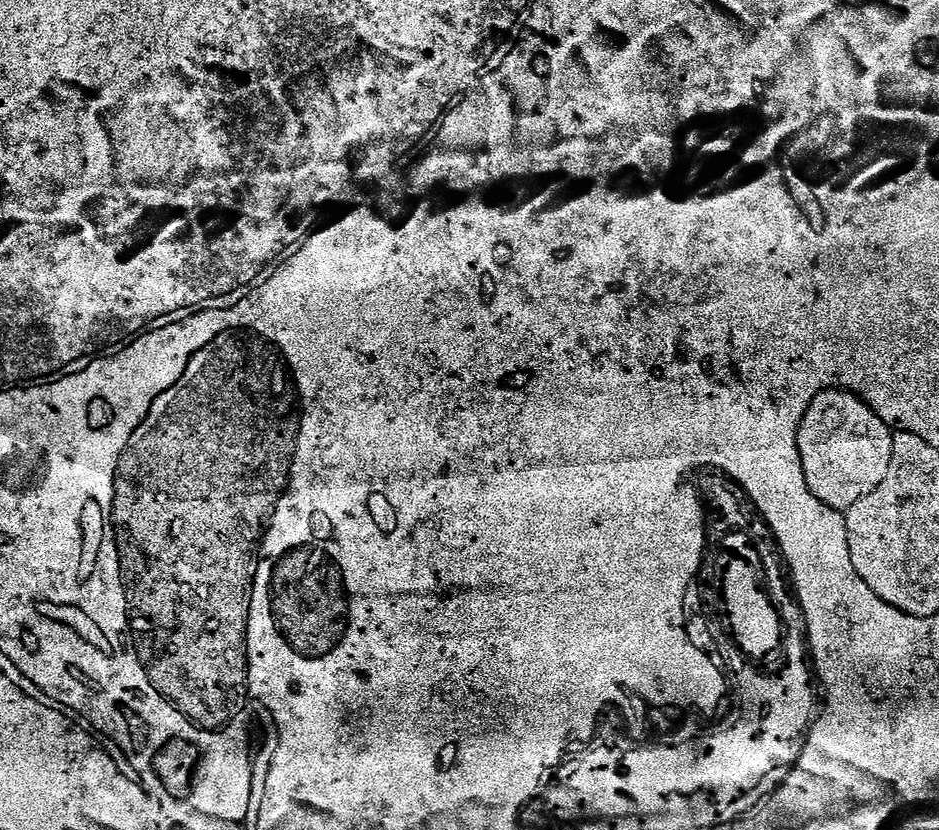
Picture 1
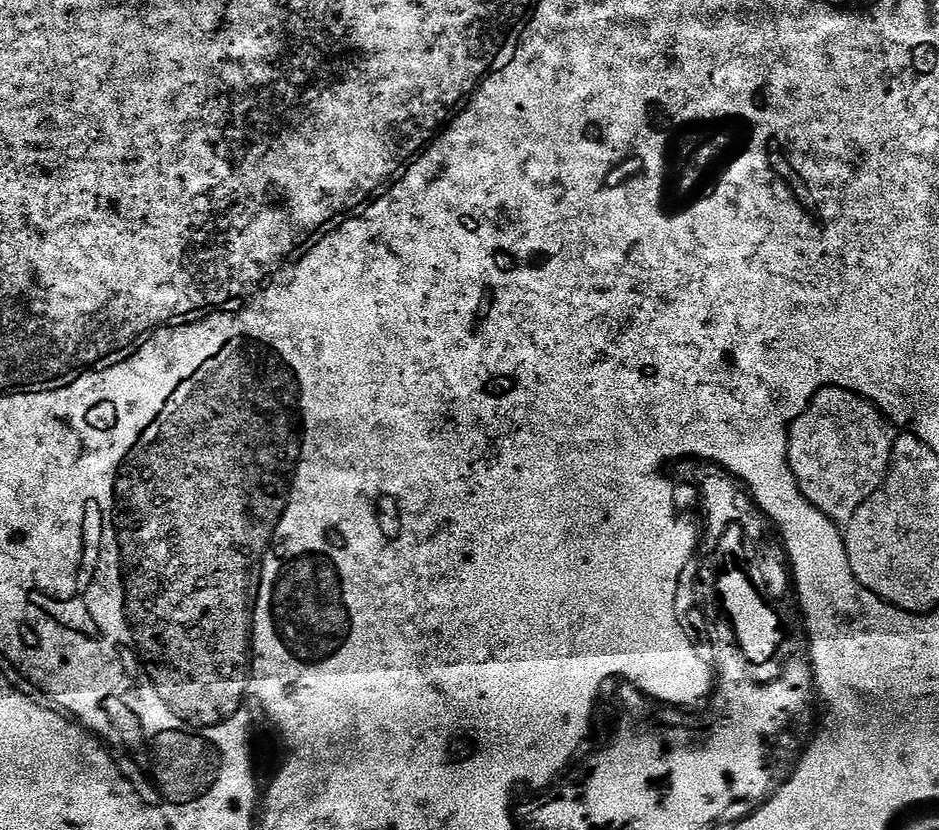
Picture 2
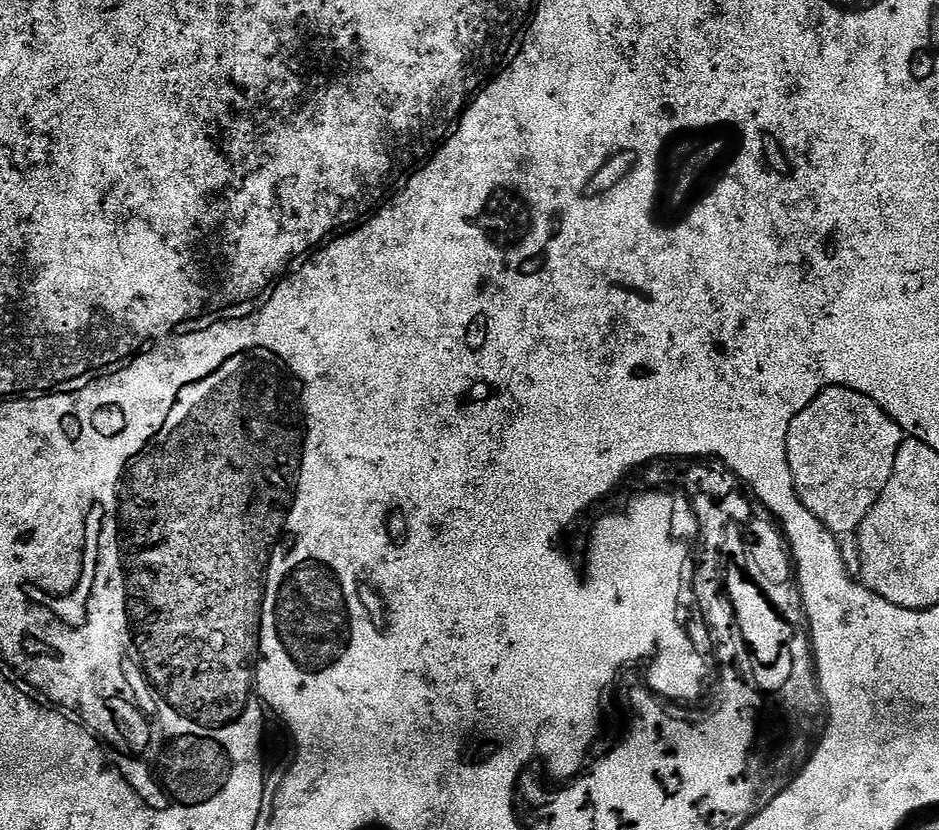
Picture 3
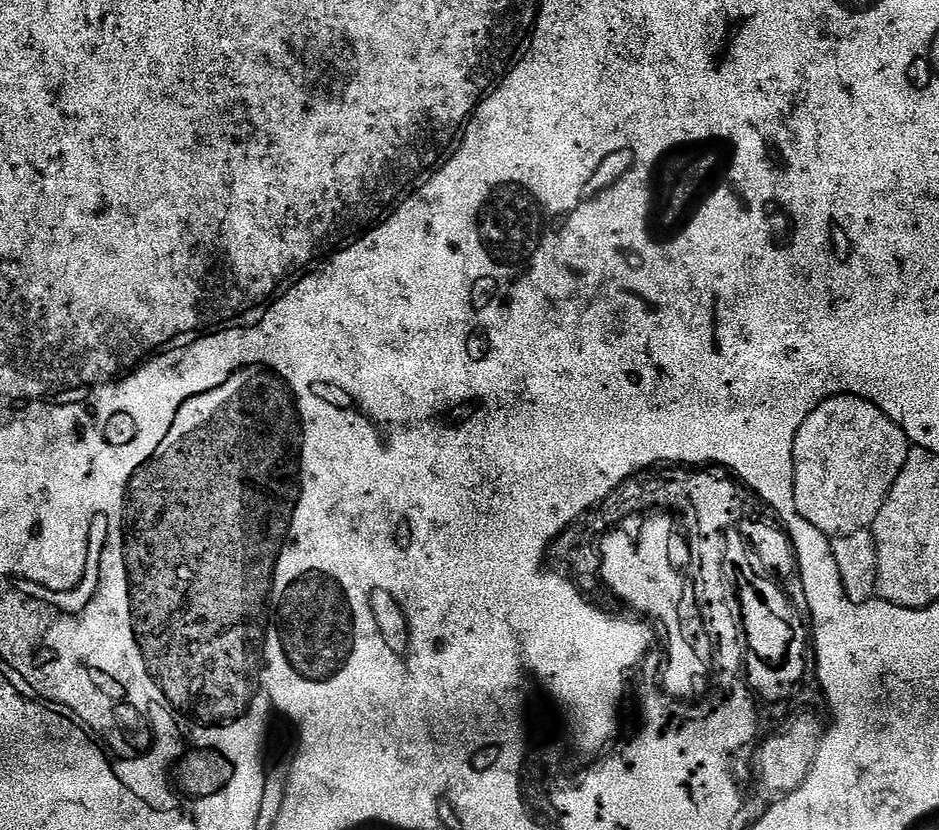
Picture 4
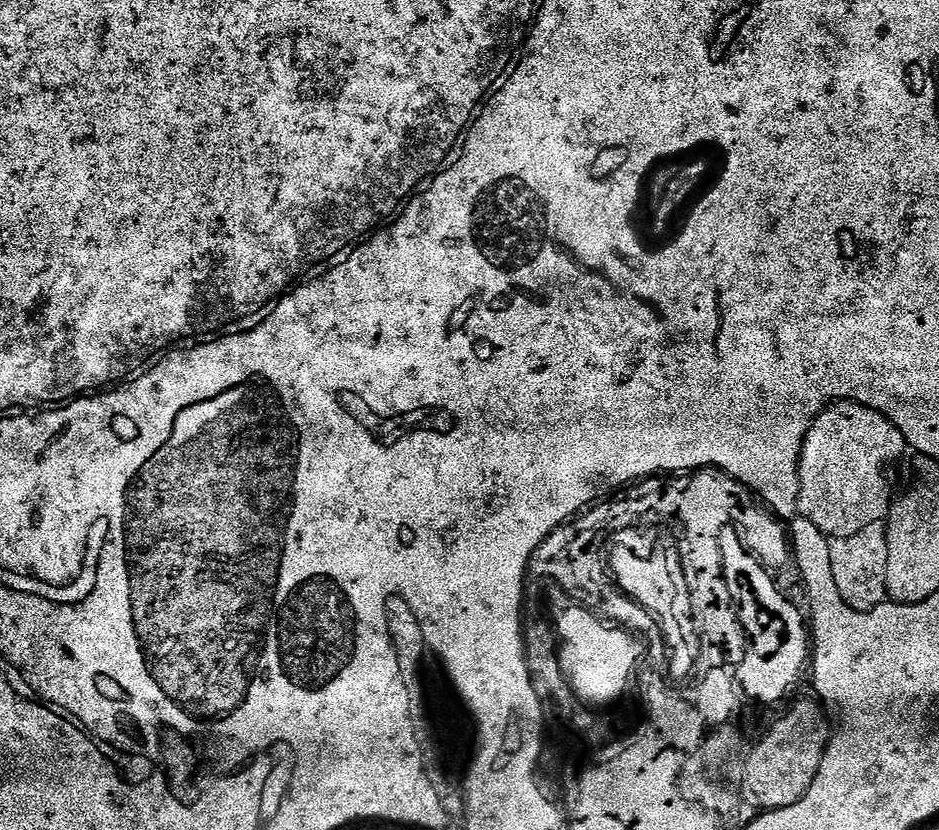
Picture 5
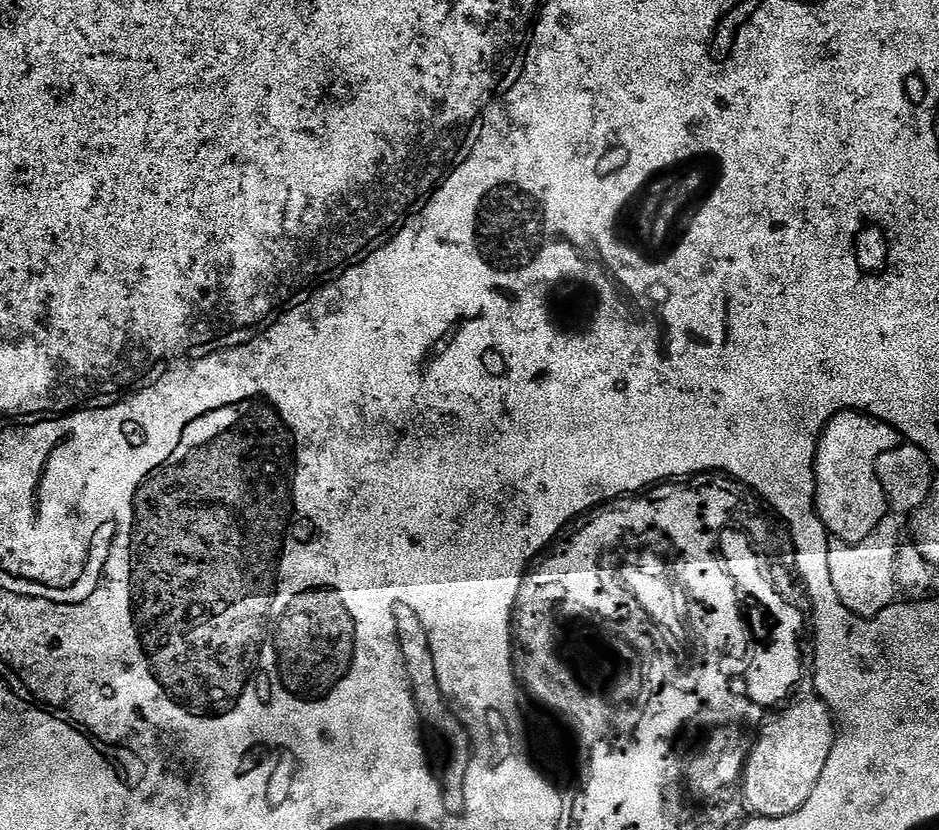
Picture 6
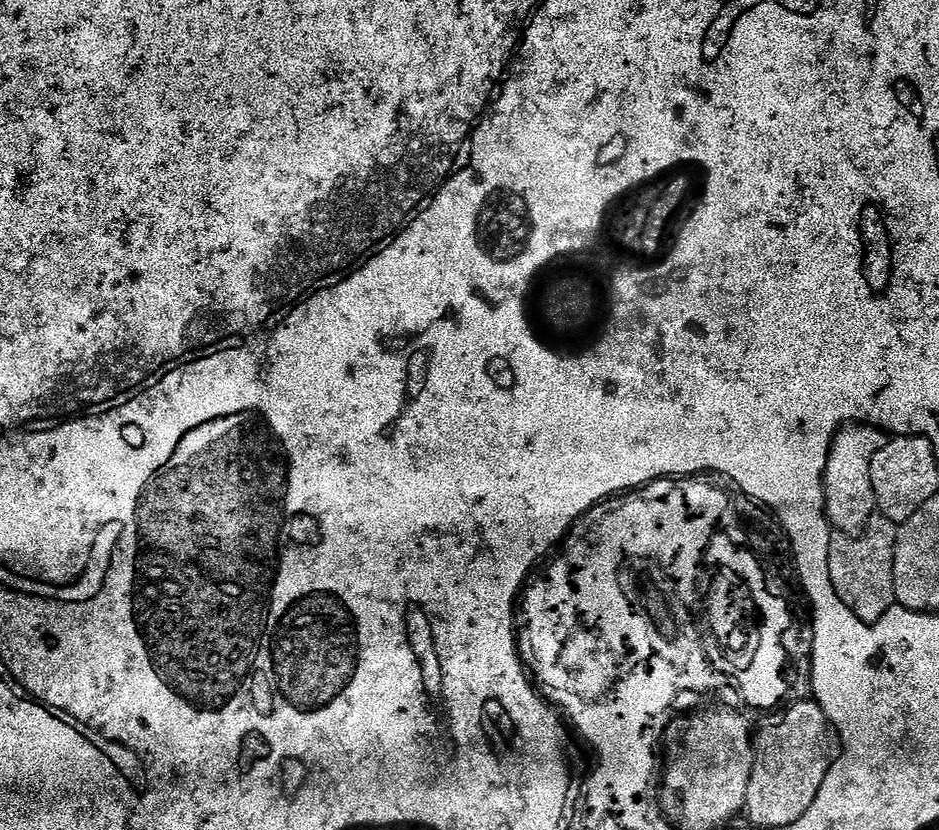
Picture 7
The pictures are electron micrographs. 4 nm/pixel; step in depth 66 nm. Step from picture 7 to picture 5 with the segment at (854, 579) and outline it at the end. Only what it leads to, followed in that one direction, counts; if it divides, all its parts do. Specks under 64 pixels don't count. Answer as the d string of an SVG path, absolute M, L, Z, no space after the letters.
M883 523L866 526L850 538L838 538L830 543L830 570L834 570L834 586L842 594L842 602L859 612L872 612L885 603L886 558L888 557L888 530Z

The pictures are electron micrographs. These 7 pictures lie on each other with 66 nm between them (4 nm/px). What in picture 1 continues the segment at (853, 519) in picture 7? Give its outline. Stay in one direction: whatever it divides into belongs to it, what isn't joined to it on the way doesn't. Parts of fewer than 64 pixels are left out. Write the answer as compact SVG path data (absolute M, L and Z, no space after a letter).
M828 388L816 395L806 410L796 439L806 486L810 486L814 498L845 513L854 502L866 498L870 490L878 490L882 478L886 478L886 470L890 470L893 435L893 429L855 392Z

